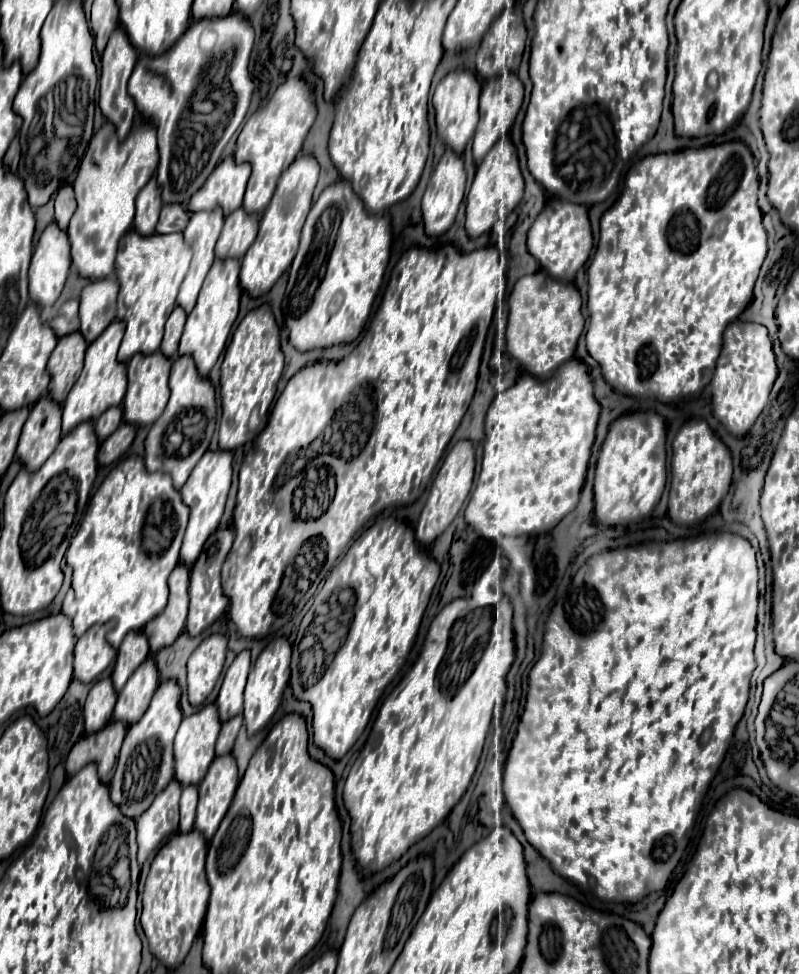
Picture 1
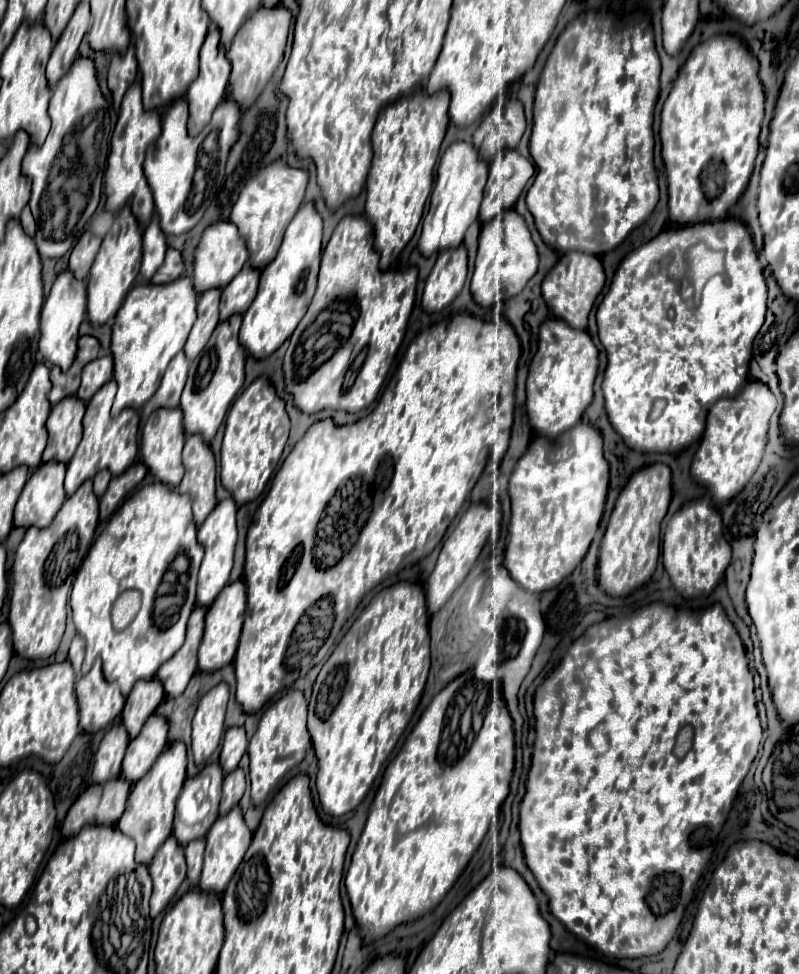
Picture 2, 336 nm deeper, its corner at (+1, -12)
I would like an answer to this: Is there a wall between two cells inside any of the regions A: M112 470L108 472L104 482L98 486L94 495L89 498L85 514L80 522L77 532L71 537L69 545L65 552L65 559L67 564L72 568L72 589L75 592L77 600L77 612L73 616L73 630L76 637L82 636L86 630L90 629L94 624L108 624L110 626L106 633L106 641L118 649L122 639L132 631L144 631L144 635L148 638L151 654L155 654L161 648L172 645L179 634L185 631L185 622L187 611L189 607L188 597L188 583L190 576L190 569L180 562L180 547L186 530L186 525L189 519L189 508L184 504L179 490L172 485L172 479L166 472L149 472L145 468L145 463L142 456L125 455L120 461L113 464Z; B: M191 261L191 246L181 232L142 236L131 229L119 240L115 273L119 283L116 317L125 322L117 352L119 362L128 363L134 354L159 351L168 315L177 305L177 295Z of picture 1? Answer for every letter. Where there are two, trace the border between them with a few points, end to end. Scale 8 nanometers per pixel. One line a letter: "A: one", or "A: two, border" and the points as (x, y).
A: two, border (180, 562), (170, 571), (167, 578), (168, 594), (165, 606), (143, 626), (143, 630)
B: one

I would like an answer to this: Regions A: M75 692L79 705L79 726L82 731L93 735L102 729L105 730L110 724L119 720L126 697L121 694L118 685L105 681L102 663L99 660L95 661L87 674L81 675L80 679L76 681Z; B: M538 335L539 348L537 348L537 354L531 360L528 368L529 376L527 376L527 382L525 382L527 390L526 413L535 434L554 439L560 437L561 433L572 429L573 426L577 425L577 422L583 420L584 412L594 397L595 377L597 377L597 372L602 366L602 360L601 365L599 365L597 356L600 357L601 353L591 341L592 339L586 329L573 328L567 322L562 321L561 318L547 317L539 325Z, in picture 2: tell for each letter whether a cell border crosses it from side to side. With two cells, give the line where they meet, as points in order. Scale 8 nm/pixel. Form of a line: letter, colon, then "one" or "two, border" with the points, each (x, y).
A: one
B: one

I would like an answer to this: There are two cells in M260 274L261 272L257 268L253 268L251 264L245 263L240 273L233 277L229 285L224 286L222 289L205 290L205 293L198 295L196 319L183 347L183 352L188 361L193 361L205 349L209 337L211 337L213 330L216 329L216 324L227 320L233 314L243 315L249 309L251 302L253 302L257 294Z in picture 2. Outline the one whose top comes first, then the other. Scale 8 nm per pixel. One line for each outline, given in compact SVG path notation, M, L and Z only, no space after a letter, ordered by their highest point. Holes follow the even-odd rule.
M245 263L240 273L233 277L229 285L221 289L220 321L225 321L233 314L243 315L257 294L261 272Z
M209 289L198 295L196 319L183 347L188 361L193 361L205 349L216 324L220 322L220 294L221 289Z

